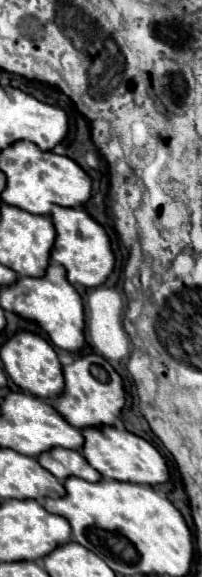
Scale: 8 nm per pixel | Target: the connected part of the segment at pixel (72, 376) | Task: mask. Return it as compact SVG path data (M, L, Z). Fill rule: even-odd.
M96 354L80 356L72 364L64 366L64 396L56 400L56 410L76 428L102 428L102 426L116 426L122 418L122 408L126 402L124 382L116 374L116 370Z

